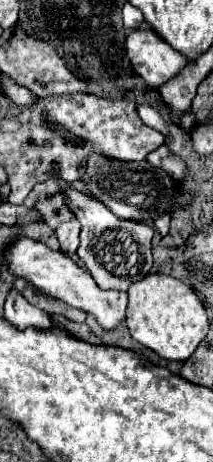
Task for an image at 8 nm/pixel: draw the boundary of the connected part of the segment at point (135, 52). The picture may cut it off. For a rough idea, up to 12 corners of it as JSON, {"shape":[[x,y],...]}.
{"shape":[[152,29],[132,31],[126,53],[134,71],[160,87],[188,65]]}

